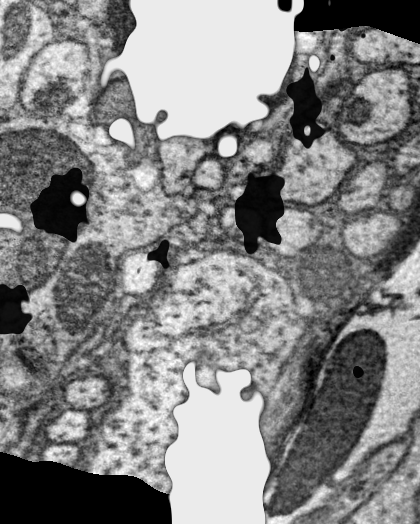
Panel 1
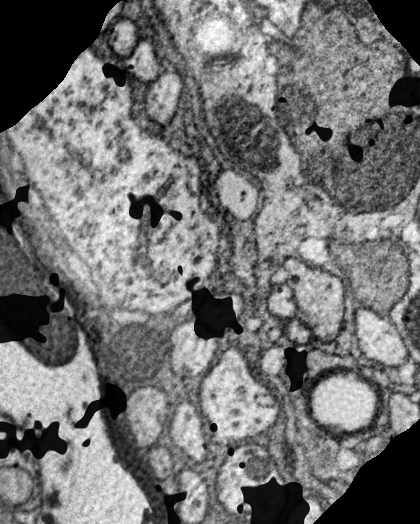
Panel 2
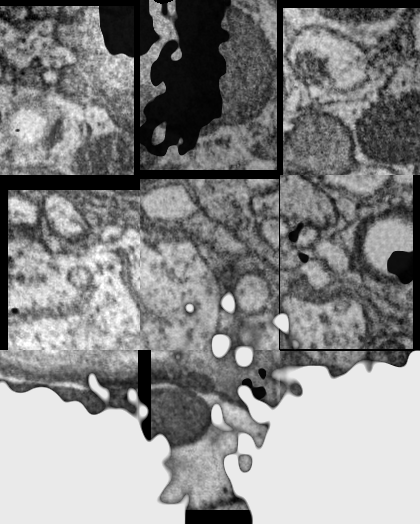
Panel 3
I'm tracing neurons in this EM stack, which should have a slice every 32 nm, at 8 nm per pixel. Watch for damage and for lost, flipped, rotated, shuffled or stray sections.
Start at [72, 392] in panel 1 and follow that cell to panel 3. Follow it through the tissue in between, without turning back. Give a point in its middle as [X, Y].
[67, 221]

